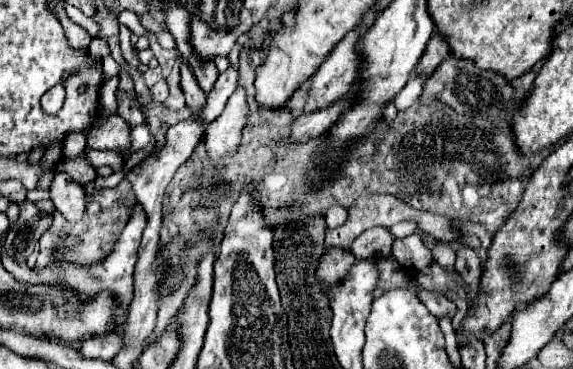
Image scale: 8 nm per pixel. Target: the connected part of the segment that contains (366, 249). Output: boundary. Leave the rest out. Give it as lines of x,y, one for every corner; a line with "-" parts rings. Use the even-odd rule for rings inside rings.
373,228
361,234
361,238
357,238
349,250
351,254
355,254
357,260
365,260
365,258
383,258
391,252
391,244
393,244
393,236
385,230
385,228

